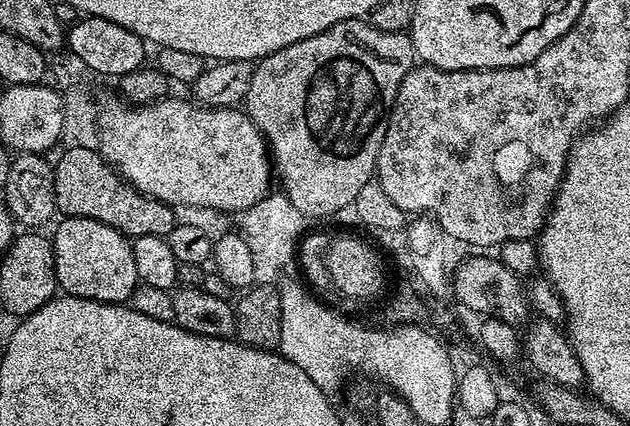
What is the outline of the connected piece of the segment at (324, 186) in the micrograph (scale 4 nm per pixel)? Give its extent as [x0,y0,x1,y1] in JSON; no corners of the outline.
[243,18,414,220]

